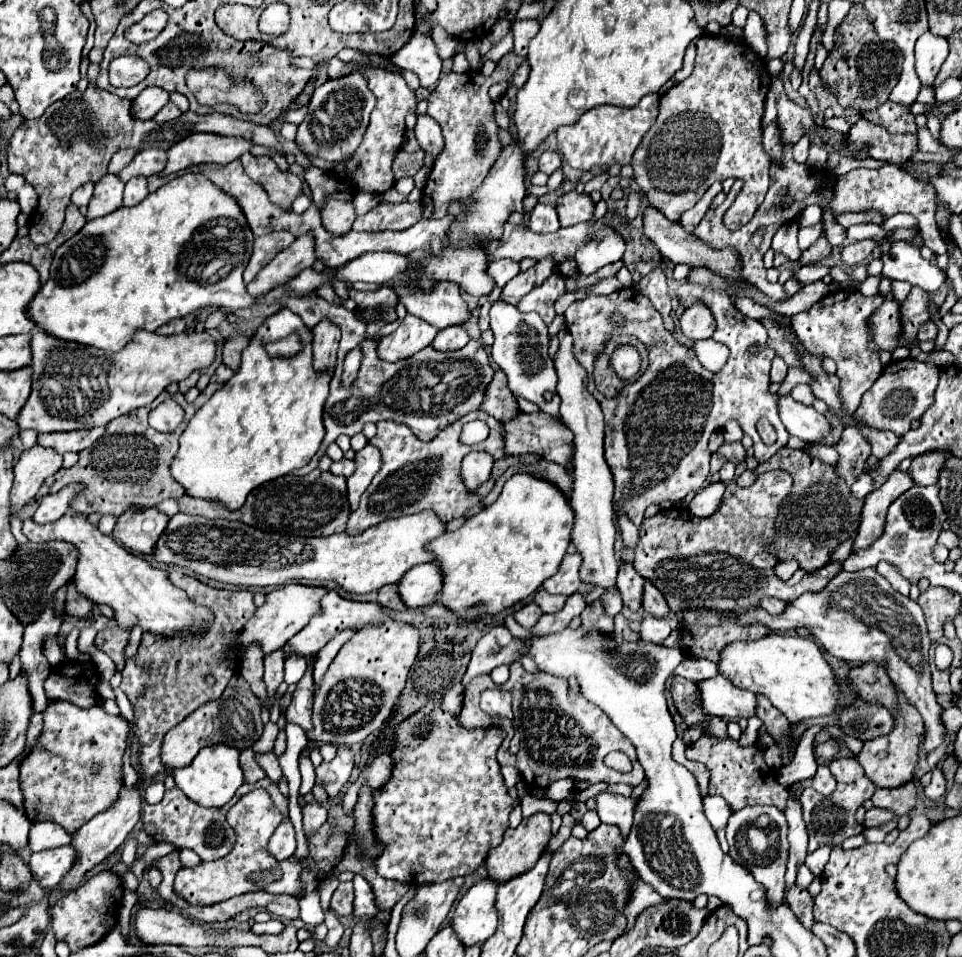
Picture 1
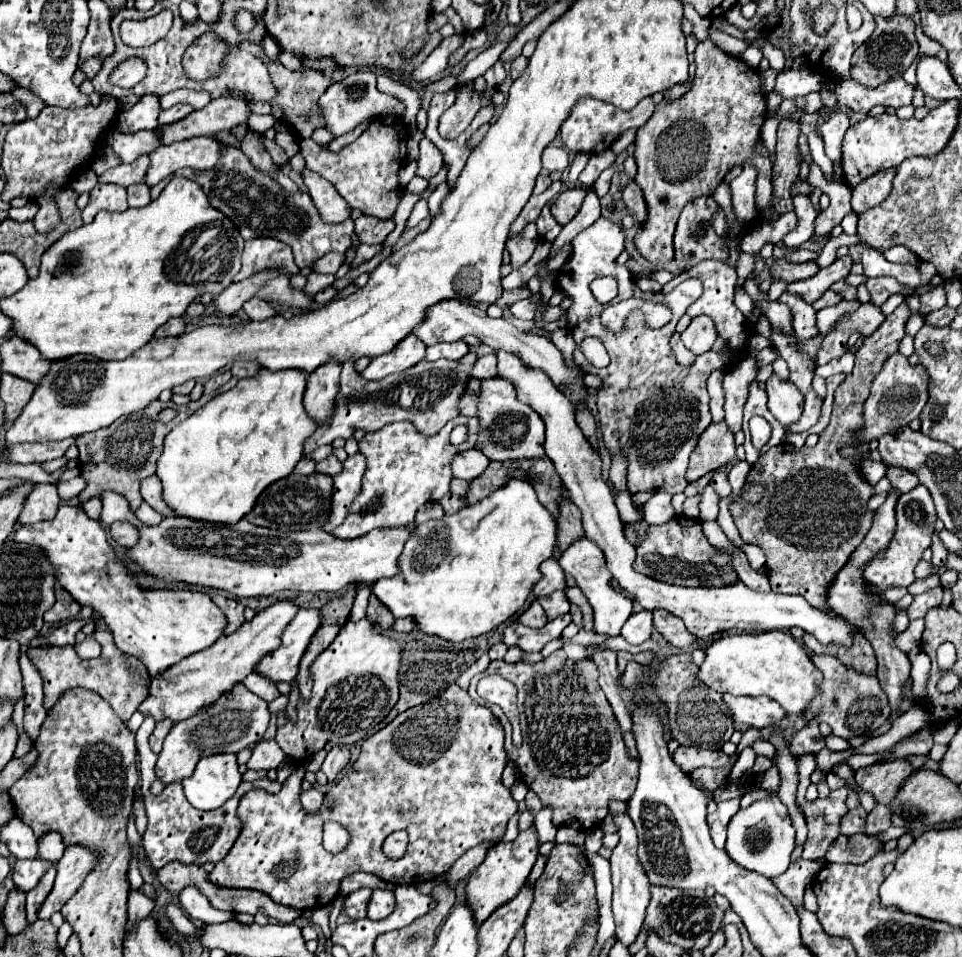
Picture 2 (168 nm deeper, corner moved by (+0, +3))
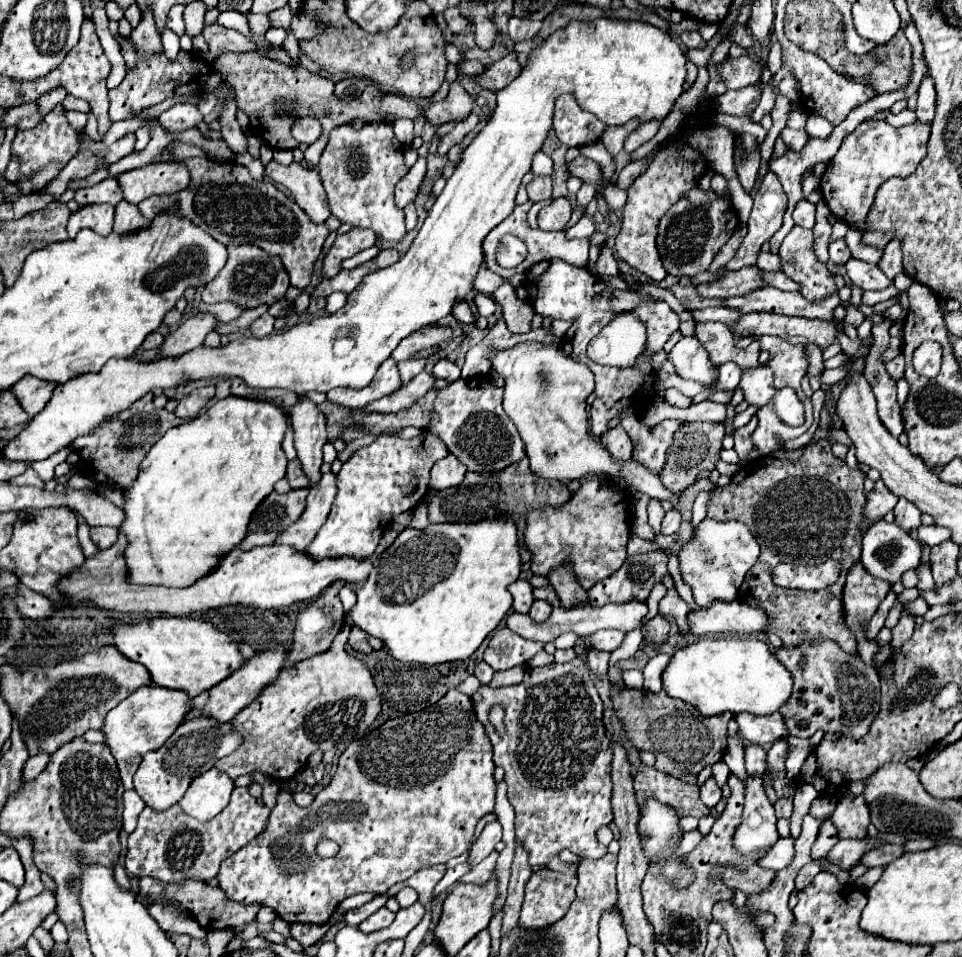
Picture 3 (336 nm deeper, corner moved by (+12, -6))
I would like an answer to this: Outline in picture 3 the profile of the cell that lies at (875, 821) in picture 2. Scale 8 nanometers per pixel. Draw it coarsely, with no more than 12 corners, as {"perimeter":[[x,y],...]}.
{"perimeter":[[868,838],[840,840],[828,852],[832,864],[850,870]]}

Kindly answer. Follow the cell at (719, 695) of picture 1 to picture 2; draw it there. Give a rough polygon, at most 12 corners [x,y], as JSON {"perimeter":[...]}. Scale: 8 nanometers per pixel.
{"perimeter":[[724,695],[734,721],[780,729],[784,709],[768,697]]}

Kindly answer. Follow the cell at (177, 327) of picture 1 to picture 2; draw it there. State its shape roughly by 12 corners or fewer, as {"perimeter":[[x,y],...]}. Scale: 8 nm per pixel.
{"perimeter":[[182,317],[170,319],[154,337],[176,337],[182,335],[186,323]]}

